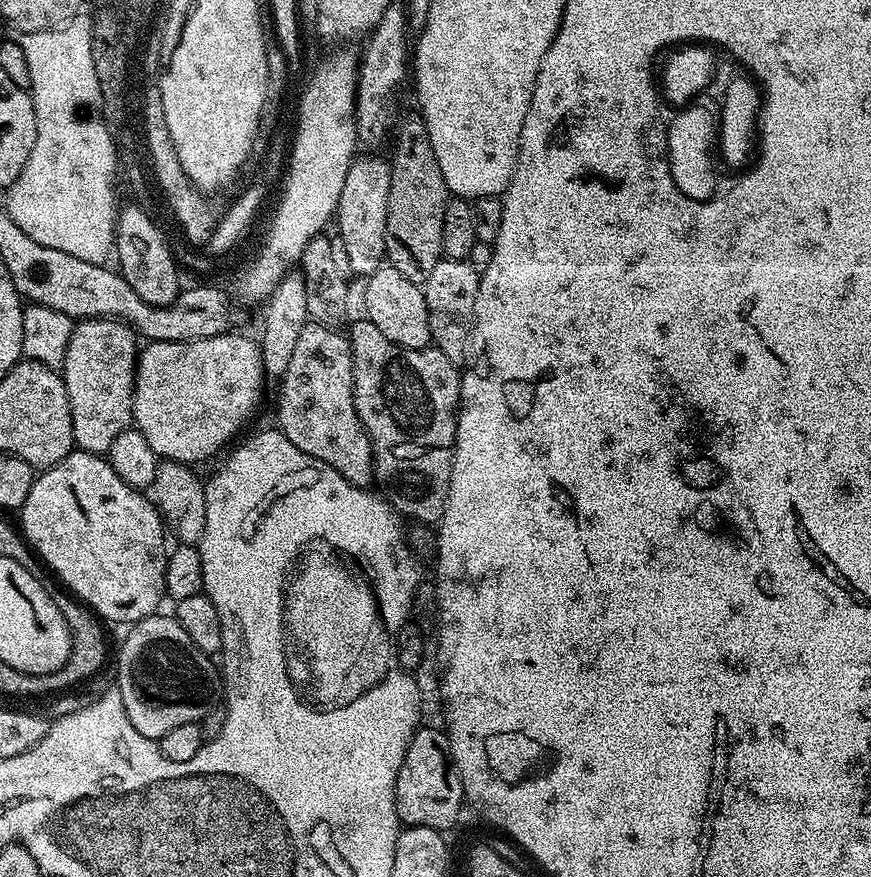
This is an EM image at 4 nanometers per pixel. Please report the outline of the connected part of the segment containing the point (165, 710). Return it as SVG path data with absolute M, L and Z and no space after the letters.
M153 614L145 620L127 629L128 637L120 648L120 657L116 660L116 680L118 691L128 721L134 726L137 736L145 736L154 741L159 741L168 731L175 730L177 726L195 724L212 709L214 697L212 688L208 683L212 680L212 664L209 657L194 642L190 642L190 634L182 630L182 626L171 615L160 616Z

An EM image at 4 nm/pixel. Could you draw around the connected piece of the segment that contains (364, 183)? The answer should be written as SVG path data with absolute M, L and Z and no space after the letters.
M357 155L353 159L350 170L346 170L346 182L342 186L342 198L338 198L338 206L334 217L334 228L338 231L338 238L342 246L346 246L346 258L350 258L350 273L367 278L378 271L385 263L386 257L386 220L387 196L390 194L392 165L380 156Z

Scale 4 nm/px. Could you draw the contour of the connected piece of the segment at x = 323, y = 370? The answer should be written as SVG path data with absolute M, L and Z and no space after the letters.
M307 323L299 335L298 342L295 343L290 364L286 367L286 372L278 385L280 385L280 401L276 404L276 416L280 419L279 431L284 433L287 440L294 442L298 450L326 462L326 466L338 470L342 478L346 478L357 488L367 489L374 480L372 440L368 436L368 431L362 426L354 406L352 351L348 345L347 335L327 324Z

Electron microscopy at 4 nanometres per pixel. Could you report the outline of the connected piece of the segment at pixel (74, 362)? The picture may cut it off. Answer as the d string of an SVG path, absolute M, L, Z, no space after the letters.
M84 318L73 327L62 365L74 444L81 452L107 453L114 438L133 427L138 336L115 318Z

